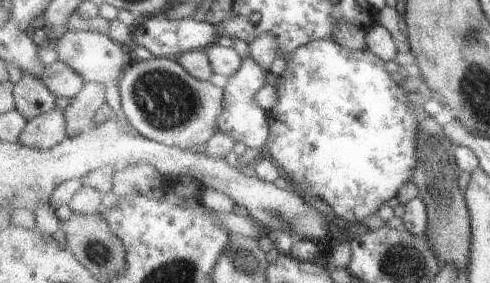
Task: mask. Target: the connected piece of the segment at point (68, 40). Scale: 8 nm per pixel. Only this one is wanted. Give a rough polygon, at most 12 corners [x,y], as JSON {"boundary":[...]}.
{"boundary":[[68,31],[58,61],[86,83],[118,85],[134,61],[108,34]]}

